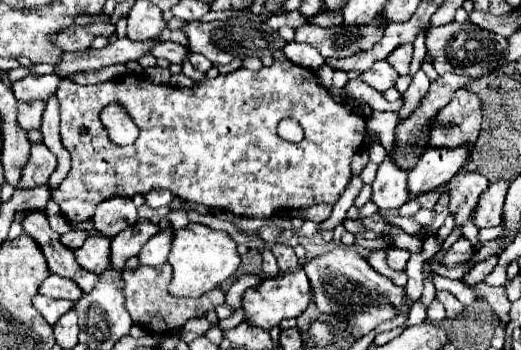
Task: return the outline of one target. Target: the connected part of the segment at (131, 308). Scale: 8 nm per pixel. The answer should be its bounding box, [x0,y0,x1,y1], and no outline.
[121,262,225,334]

